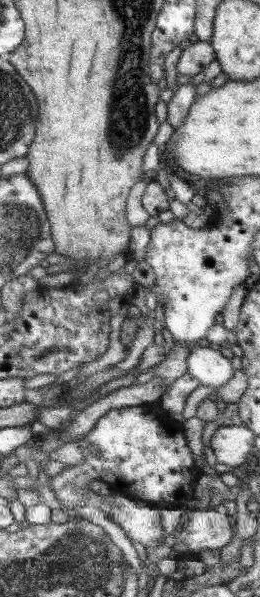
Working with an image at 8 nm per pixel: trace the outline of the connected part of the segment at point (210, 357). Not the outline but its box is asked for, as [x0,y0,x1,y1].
[185,347,233,388]

